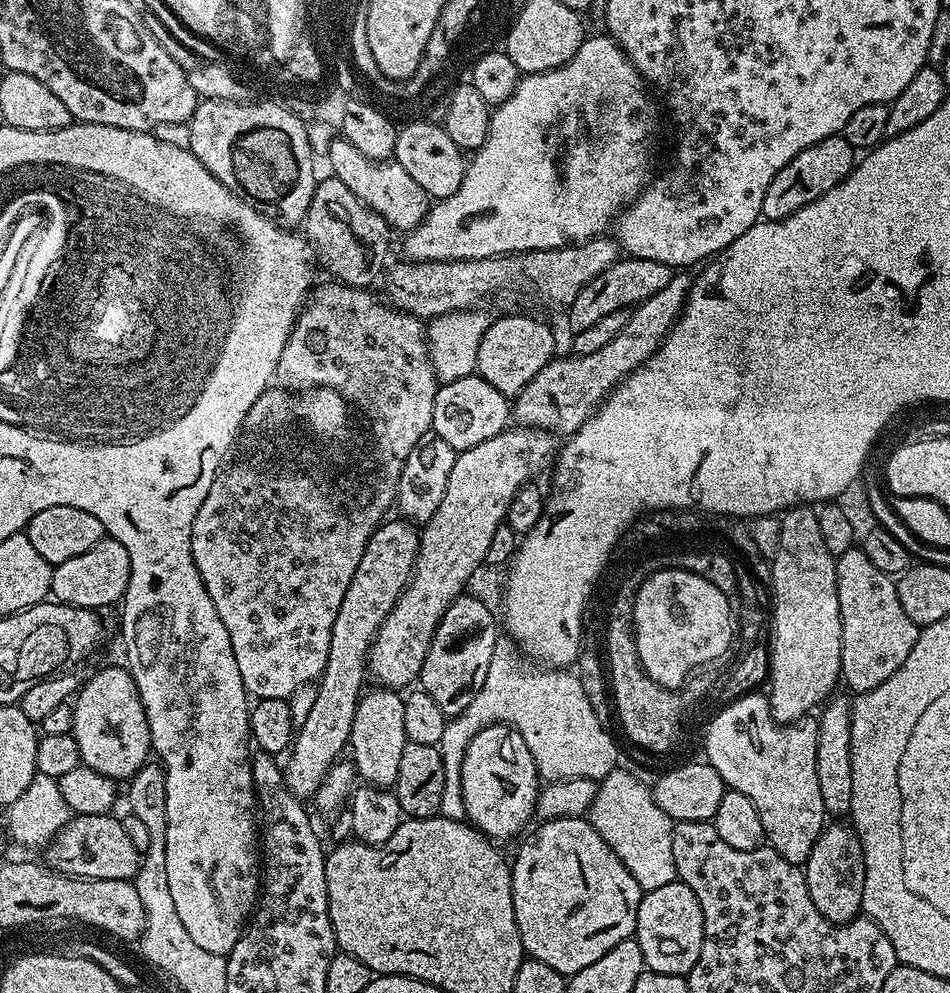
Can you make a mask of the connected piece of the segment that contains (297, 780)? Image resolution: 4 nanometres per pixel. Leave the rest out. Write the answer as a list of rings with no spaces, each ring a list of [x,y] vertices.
[[[403,518],[392,519],[385,519],[380,527],[374,530],[370,542],[366,542],[362,562],[358,562],[358,570],[354,570],[354,578],[350,578],[350,586],[342,597],[338,618],[334,618],[334,630],[330,630],[330,658],[326,658],[326,670],[316,684],[314,706],[310,714],[306,714],[306,722],[300,724],[295,731],[294,741],[286,756],[288,764],[283,765],[286,786],[301,798],[315,797],[318,786],[322,786],[328,771],[345,755],[350,730],[354,726],[354,710],[358,710],[358,702],[366,688],[364,680],[366,681],[368,676],[368,651],[372,649],[372,643],[382,622],[386,622],[386,614],[394,610],[402,590],[412,576],[412,571],[416,569],[420,532]]]

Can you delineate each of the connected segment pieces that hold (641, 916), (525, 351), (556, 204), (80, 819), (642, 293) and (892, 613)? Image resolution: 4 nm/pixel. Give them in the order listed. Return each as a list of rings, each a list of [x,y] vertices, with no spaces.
[[[677,879],[666,886],[658,886],[658,890],[643,893],[638,906],[634,939],[642,950],[647,971],[675,976],[687,974],[694,962],[698,962],[698,954],[702,954],[704,941],[702,906],[698,906],[694,890]]]
[[[500,316],[497,320],[495,317],[480,339],[475,375],[490,382],[504,396],[515,398],[526,382],[554,359],[555,348],[556,336],[550,325],[532,316]]]
[[[607,34],[589,35],[578,46],[574,58],[549,72],[530,72],[521,75],[513,90],[502,103],[491,109],[488,118],[486,142],[475,149],[476,156],[467,161],[462,186],[442,202],[444,222],[444,259],[485,260],[491,256],[511,256],[514,252],[544,252],[547,248],[562,248],[573,242],[583,242],[601,235],[604,228],[615,221],[618,213],[639,196],[645,184],[653,175],[652,169],[652,100],[648,97],[649,85],[630,58]]]
[[[109,814],[73,815],[68,825],[46,845],[47,867],[64,876],[79,876],[82,880],[130,880],[135,881],[140,868],[141,852],[126,835],[123,819]]]
[[[621,258],[614,261],[610,267],[602,270],[602,274],[598,274],[598,278],[586,282],[586,286],[582,286],[578,298],[574,298],[574,302],[568,305],[566,315],[568,315],[568,324],[572,327],[571,331],[573,333],[582,332],[608,314],[635,308],[646,298],[658,294],[658,290],[662,290],[662,286],[666,286],[666,282],[670,282],[673,274],[673,268],[662,262],[635,258]]]
[[[853,546],[836,557],[836,577],[842,618],[840,674],[852,694],[869,692],[874,686],[882,686],[882,682],[906,662],[920,636],[921,625],[910,622],[906,610],[902,610],[902,602],[898,602],[896,580],[878,570],[878,566],[866,558],[863,547]]]

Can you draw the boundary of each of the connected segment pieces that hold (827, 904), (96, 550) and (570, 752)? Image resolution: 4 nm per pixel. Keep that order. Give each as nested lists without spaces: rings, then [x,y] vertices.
[[[844,822],[829,823],[821,830],[818,842],[814,842],[814,850],[810,850],[810,858],[802,867],[806,890],[810,890],[810,899],[814,906],[818,906],[818,914],[822,914],[822,918],[831,924],[849,924],[861,915],[866,862],[855,828]]]
[[[105,538],[94,542],[90,550],[78,554],[78,558],[66,558],[66,562],[55,565],[52,569],[51,595],[61,604],[69,604],[75,608],[101,610],[119,605],[124,599],[130,582],[130,554],[122,546],[122,542]]]
[[[508,638],[497,639],[494,658],[490,658],[490,670],[486,670],[486,682],[482,682],[482,690],[474,694],[470,706],[466,706],[466,710],[462,710],[462,714],[454,720],[456,724],[472,724],[475,730],[486,730],[486,726],[491,724],[508,724],[518,730],[526,742],[526,750],[530,750],[530,758],[534,758],[536,772],[544,782],[578,778],[599,782],[618,768],[616,759],[620,752],[616,749],[616,740],[594,714],[579,677],[568,670],[537,666],[529,662],[522,658],[520,648]]]

